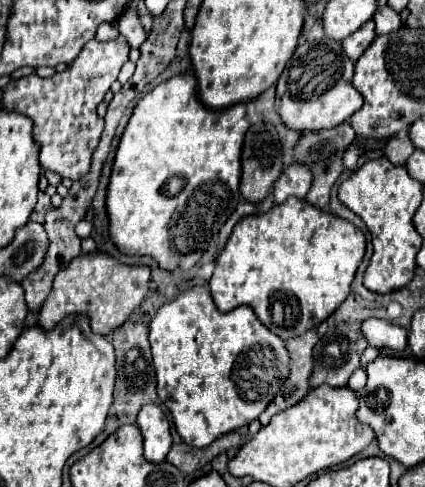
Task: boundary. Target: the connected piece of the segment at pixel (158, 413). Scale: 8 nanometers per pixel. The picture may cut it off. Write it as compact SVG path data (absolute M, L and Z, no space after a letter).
M144 405L138 413L138 427L144 437L144 457L152 463L164 461L172 445L172 435L162 409L158 405Z

